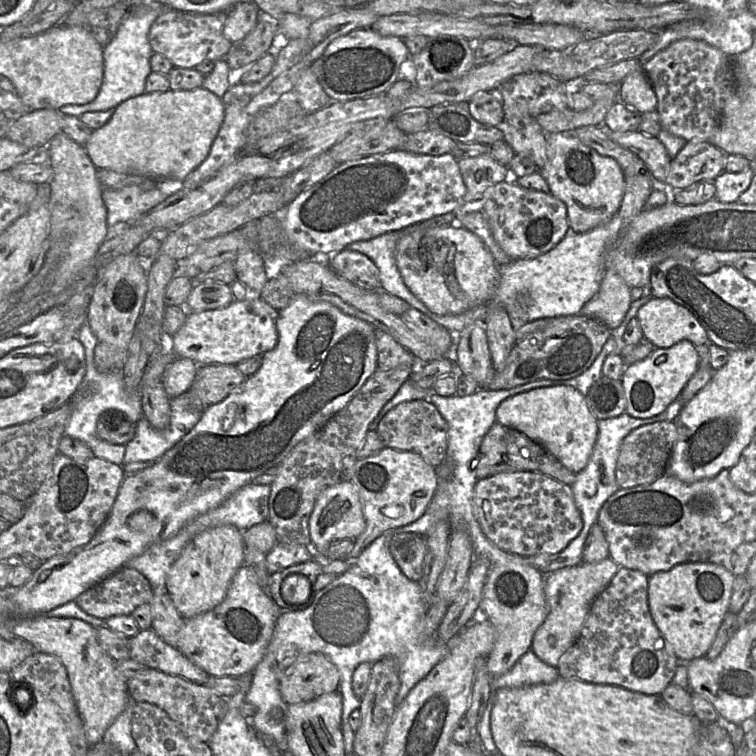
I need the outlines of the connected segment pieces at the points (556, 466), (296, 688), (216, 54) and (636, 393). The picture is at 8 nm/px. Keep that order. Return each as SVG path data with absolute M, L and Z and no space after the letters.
M495 422L482 440L478 455L474 460L474 471L478 480L498 473L520 471L539 472L570 486L576 479L576 474L567 469L539 443L518 430L503 426L498 422Z
M309 653L296 658L280 673L279 690L289 704L312 701L338 690L339 671L323 654Z
M164 9L152 23L149 42L154 52L167 57L175 67L194 68L204 60L224 58L232 46L223 35L224 14Z
M682 340L669 348L655 348L645 359L627 365L621 378L627 401L625 412L635 418L662 413L676 398L698 369L696 346Z

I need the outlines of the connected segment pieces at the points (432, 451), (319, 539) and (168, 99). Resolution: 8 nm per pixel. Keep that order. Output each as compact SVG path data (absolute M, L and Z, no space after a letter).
M425 399L402 402L380 420L377 434L388 448L414 452L434 468L446 460L448 424L434 404Z
M350 481L340 482L338 484L325 488L316 498L315 505L309 520L309 535L311 548L315 552L315 559L324 559L329 545L336 540L351 539L355 540L366 527L366 521L363 515L361 502L355 486Z
M202 86L190 90L143 93L118 104L108 122L93 130L84 148L98 169L141 175L157 183L181 183L208 156L223 119L221 97Z

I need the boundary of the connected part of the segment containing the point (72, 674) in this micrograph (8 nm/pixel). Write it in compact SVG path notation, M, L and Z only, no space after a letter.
M11 615L7 627L15 637L31 643L36 652L60 659L67 671L86 740L90 746L101 742L108 727L126 708L129 695L127 680L116 669L116 661L101 647L97 629L78 619L39 615Z

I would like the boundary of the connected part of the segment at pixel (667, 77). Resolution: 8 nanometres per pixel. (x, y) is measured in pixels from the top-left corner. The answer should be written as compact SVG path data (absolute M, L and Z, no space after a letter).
M680 39L657 52L640 67L649 79L657 96L656 111L661 129L686 141L708 141L719 123L726 101L735 90L732 59L720 49L695 39Z

